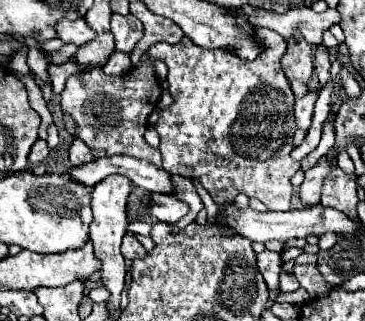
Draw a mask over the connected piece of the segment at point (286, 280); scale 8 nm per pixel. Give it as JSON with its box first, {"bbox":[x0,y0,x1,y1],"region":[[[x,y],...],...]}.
{"bbox":[279,271,300,293],"region":[[[283,271],[281,272],[279,283],[279,291],[281,293],[293,292],[299,287],[300,284],[293,273],[289,274]]]}

